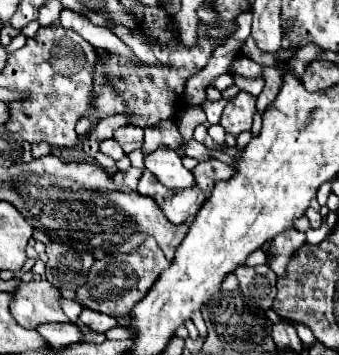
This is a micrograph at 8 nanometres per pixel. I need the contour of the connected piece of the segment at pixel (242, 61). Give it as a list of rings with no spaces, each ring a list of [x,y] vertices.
[[[239,51],[239,53],[233,55],[229,73],[231,73],[233,77],[239,75],[239,77],[251,77],[251,79],[257,79],[257,77],[261,77],[261,73],[263,73],[263,65],[257,63],[257,61],[253,61],[249,55],[245,55],[245,53]]]

